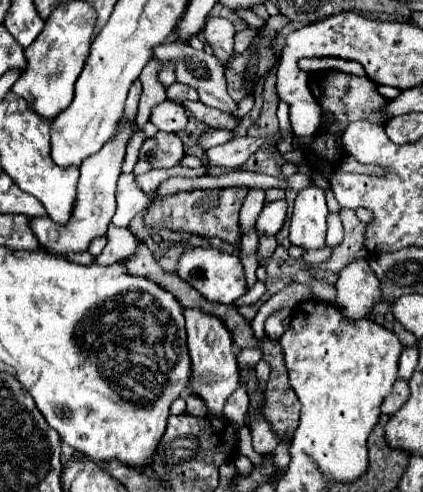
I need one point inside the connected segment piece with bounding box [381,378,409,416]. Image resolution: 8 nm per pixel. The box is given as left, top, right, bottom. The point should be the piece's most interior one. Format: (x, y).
(398, 397)

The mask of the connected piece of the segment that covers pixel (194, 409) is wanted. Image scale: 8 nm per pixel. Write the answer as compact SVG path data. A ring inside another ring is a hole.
M187 396L187 412L193 416L205 417L207 416L207 406L199 396Z

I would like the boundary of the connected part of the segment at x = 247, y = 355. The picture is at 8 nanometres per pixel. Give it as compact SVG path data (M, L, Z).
M255 346L255 348L251 348L251 350L239 350L239 354L237 354L237 360L239 360L239 368L251 368L251 366L255 366L259 360L261 360L261 348L259 346Z

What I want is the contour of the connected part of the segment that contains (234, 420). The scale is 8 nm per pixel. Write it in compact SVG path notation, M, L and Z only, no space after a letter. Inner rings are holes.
M239 384L239 388L235 390L235 394L231 394L231 398L225 404L225 412L223 416L227 420L231 420L231 424L235 426L245 426L245 414L247 414L247 406L249 406L249 396L247 390L243 388L243 384Z

